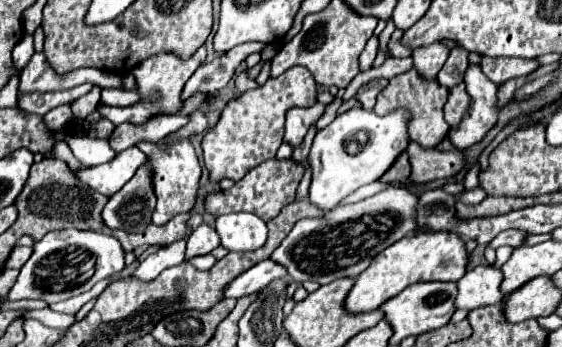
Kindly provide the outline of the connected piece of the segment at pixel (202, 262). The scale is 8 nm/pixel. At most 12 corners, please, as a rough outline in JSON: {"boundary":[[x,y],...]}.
{"boundary":[[212,254],[197,256],[189,262],[198,270],[209,270],[217,259]]}

